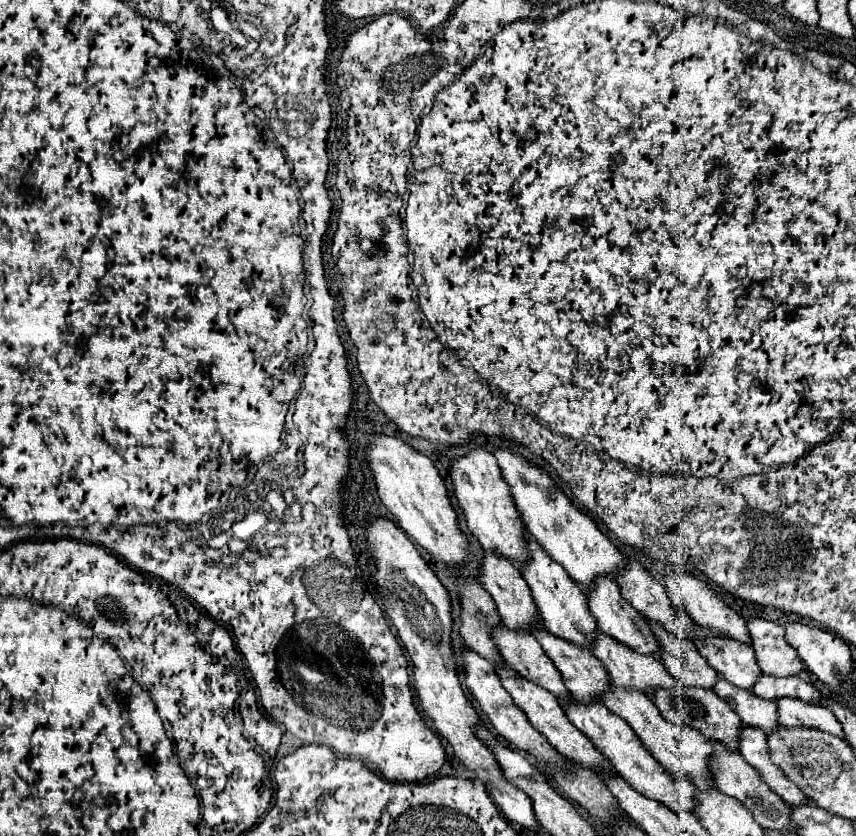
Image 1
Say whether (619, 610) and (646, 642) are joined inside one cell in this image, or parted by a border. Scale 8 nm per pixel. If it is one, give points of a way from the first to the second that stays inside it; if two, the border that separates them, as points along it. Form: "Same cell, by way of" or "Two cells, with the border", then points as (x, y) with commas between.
Same cell, by way of (628, 633)

